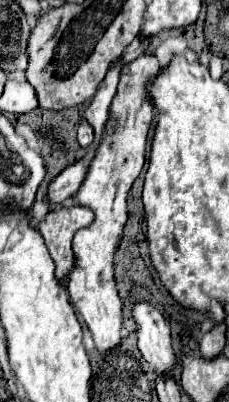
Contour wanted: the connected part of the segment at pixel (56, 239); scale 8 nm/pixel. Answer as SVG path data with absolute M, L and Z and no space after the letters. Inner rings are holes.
M65 206L61 210L51 210L45 220L37 224L37 230L43 234L49 252L55 254L59 280L67 278L75 268L73 234L91 226L93 218L95 214L87 206Z

